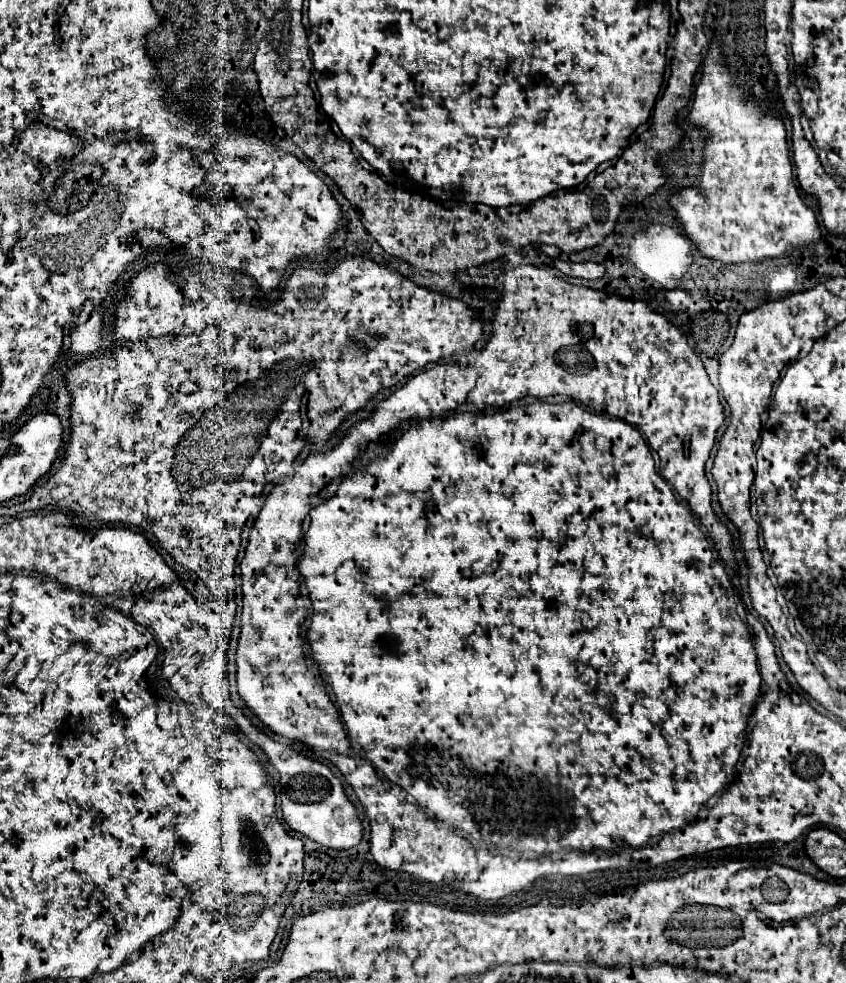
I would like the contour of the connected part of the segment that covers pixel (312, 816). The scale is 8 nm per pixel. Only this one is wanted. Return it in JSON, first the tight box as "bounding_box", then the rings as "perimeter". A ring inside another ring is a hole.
{"bounding_box":[233,713,363,849],"perimeter":[[[235,713],[233,717],[239,725],[239,731],[249,741],[253,741],[255,745],[259,745],[263,749],[263,753],[269,757],[271,765],[281,775],[281,791],[283,791],[281,809],[283,809],[285,823],[299,835],[309,837],[331,849],[351,849],[351,847],[359,845],[361,833],[363,833],[361,821],[359,821],[351,801],[345,797],[341,781],[331,773],[331,769],[327,765],[321,765],[319,761],[313,761],[309,757],[295,753],[287,745],[273,741],[265,733],[257,731],[243,715]]]}

